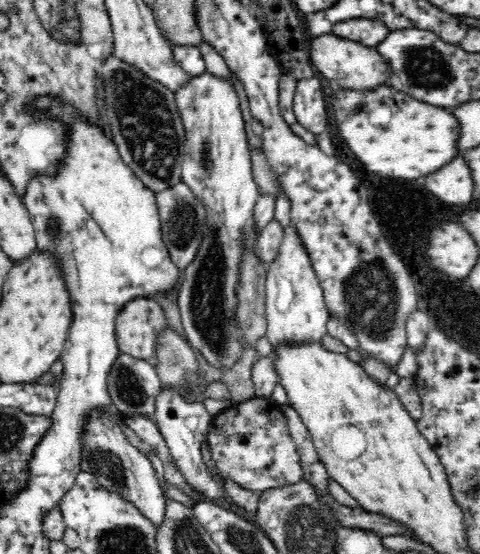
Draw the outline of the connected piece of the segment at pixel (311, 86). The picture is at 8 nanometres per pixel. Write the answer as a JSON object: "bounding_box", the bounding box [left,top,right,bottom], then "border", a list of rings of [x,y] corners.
{"bounding_box":[293,77,330,135],"border":[[[318,77],[297,80],[293,111],[297,122],[307,131],[318,135],[330,127],[328,103],[324,97],[324,87]]]}

